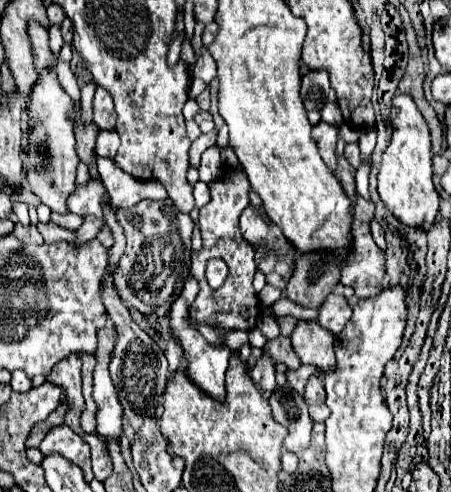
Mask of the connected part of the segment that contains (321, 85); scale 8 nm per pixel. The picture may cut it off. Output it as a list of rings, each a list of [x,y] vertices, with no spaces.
[[[309,71],[301,79],[301,99],[305,109],[323,109],[329,93],[329,77],[325,71]]]

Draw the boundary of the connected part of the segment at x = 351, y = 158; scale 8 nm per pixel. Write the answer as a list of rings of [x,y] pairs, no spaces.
[[[351,143],[351,145],[345,147],[345,159],[347,159],[355,169],[359,169],[361,157],[359,157],[359,145],[357,145],[357,143]]]

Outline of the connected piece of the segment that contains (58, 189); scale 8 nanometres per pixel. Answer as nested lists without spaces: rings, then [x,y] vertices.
[[[59,5],[47,7],[47,21],[49,25],[41,25],[37,21],[31,21],[27,25],[29,43],[33,47],[33,63],[39,71],[39,79],[35,81],[31,95],[25,105],[27,115],[27,143],[23,147],[25,153],[25,167],[29,169],[27,175],[27,187],[45,203],[51,211],[67,213],[65,201],[67,195],[75,189],[75,169],[79,163],[79,157],[75,153],[75,105],[73,99],[65,93],[57,79],[57,57],[53,55],[49,47],[49,29],[65,19],[65,13]]]

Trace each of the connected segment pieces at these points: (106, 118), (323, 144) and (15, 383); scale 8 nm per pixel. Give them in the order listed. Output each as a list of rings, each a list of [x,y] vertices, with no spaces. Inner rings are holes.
[[[97,87],[95,91],[95,99],[93,99],[93,121],[101,131],[113,131],[115,123],[117,123],[117,115],[115,115],[115,107],[113,107],[113,99],[107,91],[103,91],[103,87]]]
[[[319,123],[313,127],[313,141],[319,145],[319,153],[329,167],[329,171],[337,169],[337,155],[335,155],[335,143],[337,143],[337,127]]]
[[[15,371],[13,379],[11,379],[11,387],[13,387],[13,391],[29,391],[31,379],[23,371]]]

